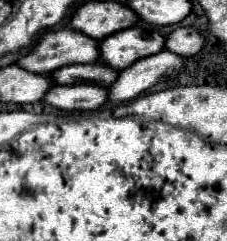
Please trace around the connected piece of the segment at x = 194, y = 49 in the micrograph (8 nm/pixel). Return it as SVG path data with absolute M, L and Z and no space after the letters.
M175 28L165 40L165 50L187 58L195 56L203 48L203 44L205 38L195 28Z

